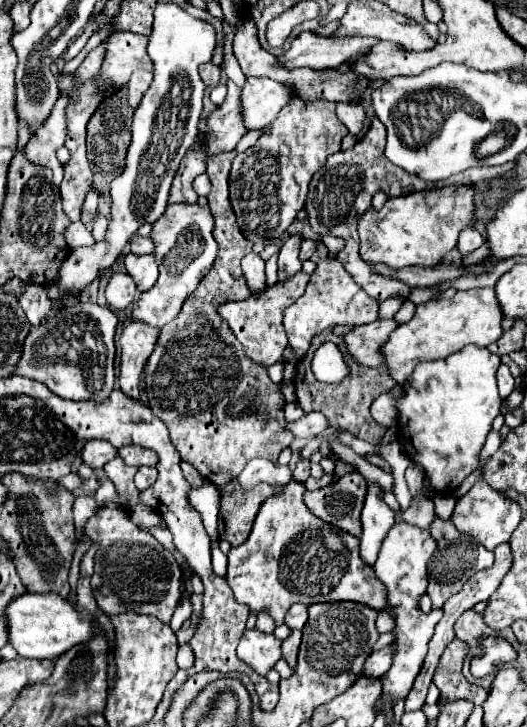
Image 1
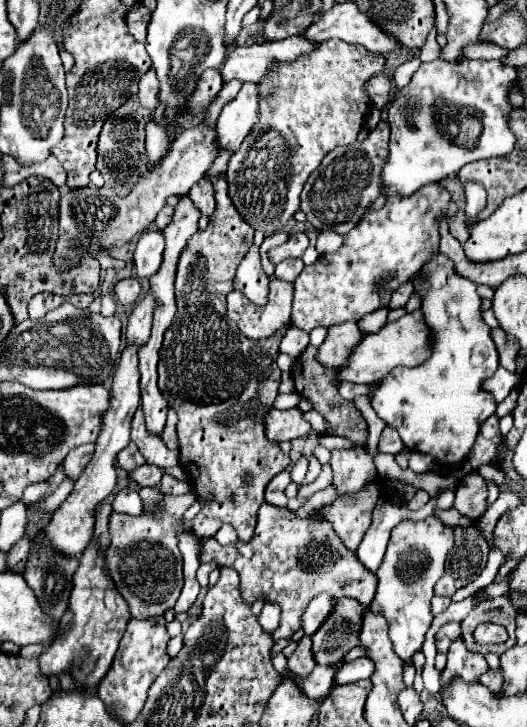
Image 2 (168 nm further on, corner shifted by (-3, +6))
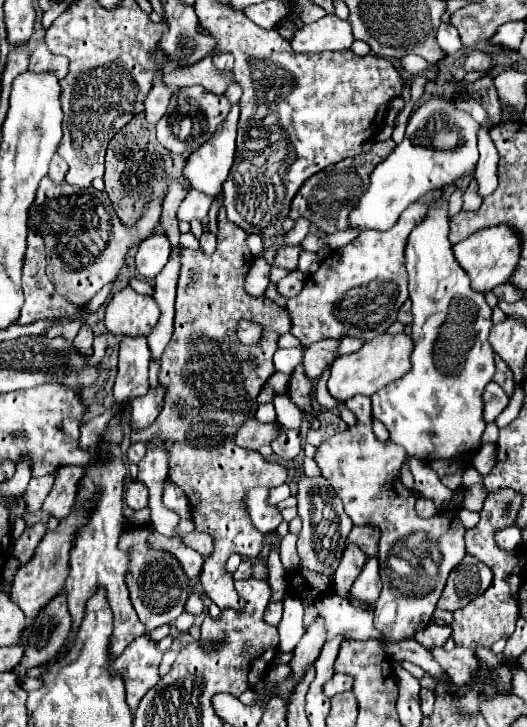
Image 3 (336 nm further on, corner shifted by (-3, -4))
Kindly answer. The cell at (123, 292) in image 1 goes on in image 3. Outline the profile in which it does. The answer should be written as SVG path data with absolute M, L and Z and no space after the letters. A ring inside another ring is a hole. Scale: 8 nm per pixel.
M126 287L112 295L106 305L104 325L112 335L148 337L156 327L160 309L150 295L140 295Z

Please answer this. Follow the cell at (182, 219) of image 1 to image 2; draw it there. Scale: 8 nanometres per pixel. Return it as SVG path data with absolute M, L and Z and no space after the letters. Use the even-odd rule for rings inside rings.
M148 291L148 293L138 301L138 305L132 309L132 313L130 313L130 317L128 317L128 327L126 327L128 345L136 343L136 345L142 347L142 345L148 341L156 305L158 305L158 301L156 301L154 293Z

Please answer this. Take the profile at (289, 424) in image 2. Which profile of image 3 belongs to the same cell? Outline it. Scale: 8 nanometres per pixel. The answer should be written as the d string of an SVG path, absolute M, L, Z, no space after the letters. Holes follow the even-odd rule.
M246 419L236 431L236 445L258 451L262 445L270 445L278 433L280 431L276 423L260 423L256 419Z

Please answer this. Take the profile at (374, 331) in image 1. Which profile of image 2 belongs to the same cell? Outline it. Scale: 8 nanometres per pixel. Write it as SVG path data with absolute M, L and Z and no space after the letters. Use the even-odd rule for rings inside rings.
M356 321L330 327L326 341L320 345L318 361L326 367L342 367L344 361L348 361L348 357L352 355L352 349L364 337L366 333L360 333L360 327Z

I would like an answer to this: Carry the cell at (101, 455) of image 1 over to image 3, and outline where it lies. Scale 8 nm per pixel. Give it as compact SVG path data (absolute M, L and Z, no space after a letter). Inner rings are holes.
M80 465L60 467L54 487L42 505L42 511L56 519L64 519L64 515L68 515L68 511L72 511L74 497L76 497L76 485L82 475L84 475L84 467L80 467Z

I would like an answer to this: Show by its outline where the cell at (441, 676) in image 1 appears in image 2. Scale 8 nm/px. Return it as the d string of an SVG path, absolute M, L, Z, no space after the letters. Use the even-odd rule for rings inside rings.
M446 623L438 633L436 633L436 649L438 653L446 653L448 647L452 645L452 641L456 641L456 637L462 637L460 633L460 623Z

